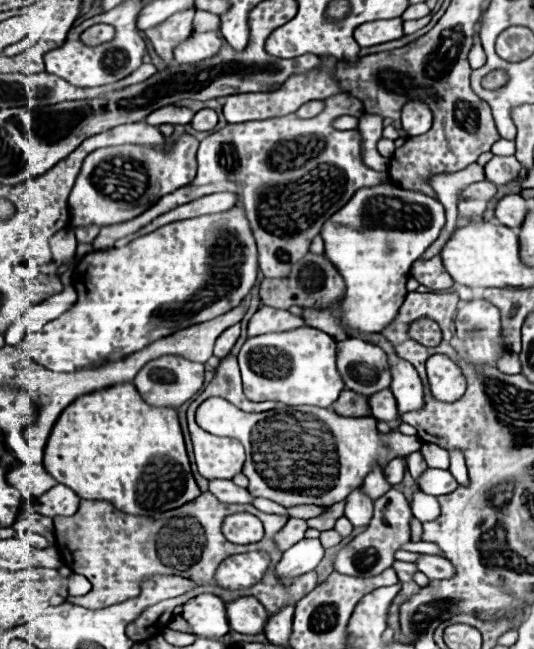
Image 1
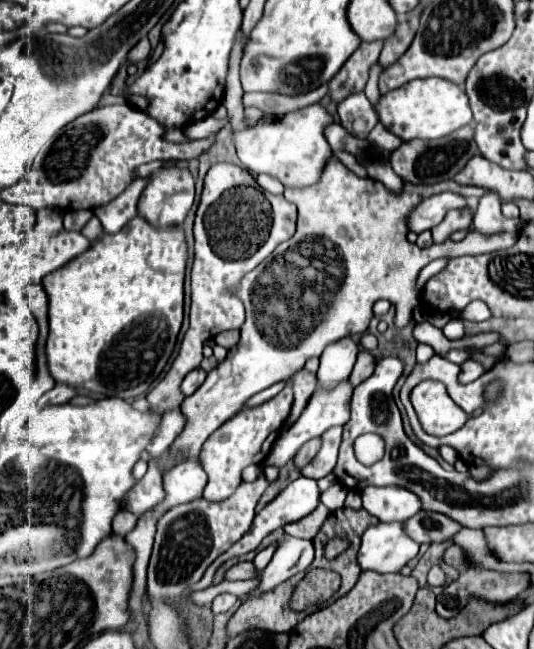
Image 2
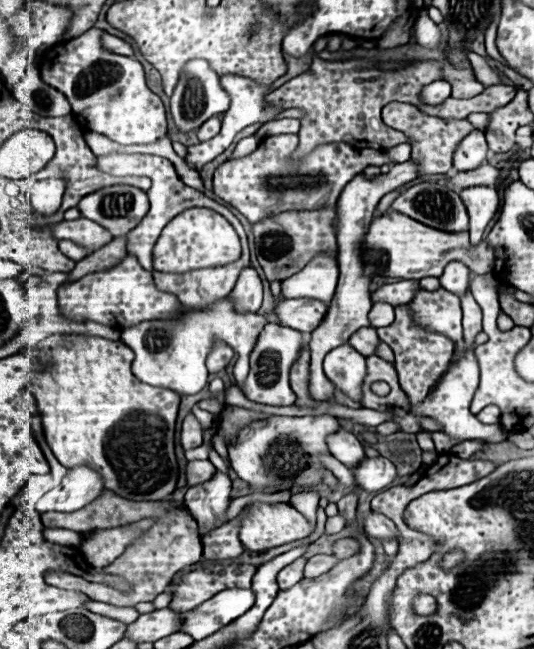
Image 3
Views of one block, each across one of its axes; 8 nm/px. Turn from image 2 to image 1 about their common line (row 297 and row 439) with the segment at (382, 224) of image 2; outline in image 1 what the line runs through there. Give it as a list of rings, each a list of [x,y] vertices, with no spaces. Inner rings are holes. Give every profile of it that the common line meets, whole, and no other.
[[[208,398],[196,410],[196,422],[210,434],[216,436],[230,436],[238,438],[246,448],[246,464],[244,474],[250,480],[250,494],[274,500],[286,508],[300,506],[300,504],[316,504],[316,506],[332,506],[344,500],[352,490],[360,488],[364,478],[372,472],[378,464],[386,468],[386,464],[394,458],[408,456],[418,452],[422,442],[416,436],[406,436],[398,430],[390,430],[388,434],[380,434],[377,420],[373,417],[351,418],[338,416],[334,410],[318,410],[312,406],[284,406],[270,412],[250,414],[238,410],[234,404],[226,402],[224,398]]]

